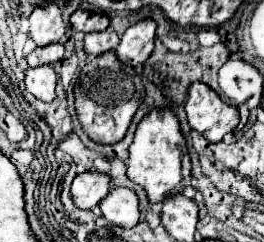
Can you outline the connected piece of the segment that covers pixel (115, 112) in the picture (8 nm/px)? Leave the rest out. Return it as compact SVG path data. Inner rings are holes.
M114 30L104 32L88 32L84 38L84 52L94 56L82 68L78 82L74 84L74 110L82 124L82 130L90 140L98 144L116 144L124 138L134 112L138 110L144 98L144 86L140 76L132 66L124 66L114 52L120 38ZM100 54L100 56L98 56Z

